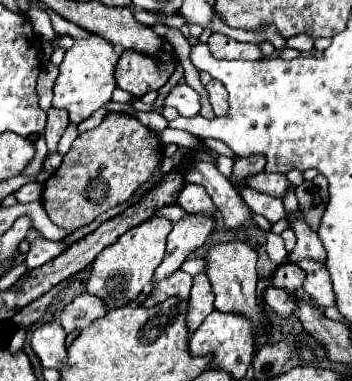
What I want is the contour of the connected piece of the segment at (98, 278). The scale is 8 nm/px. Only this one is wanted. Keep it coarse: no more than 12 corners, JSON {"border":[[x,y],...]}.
{"border":[[154,216],[94,260],[86,290],[108,308],[148,290],[172,222]]}

